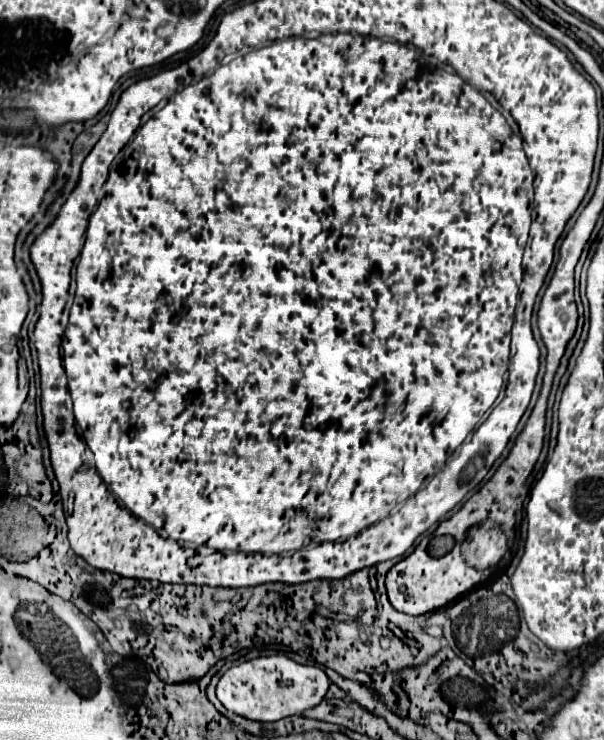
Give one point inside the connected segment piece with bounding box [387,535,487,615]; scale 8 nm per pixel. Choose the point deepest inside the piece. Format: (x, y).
(444, 579)

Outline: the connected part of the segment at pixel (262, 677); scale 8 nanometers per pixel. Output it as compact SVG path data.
M285 655L257 657L223 673L217 683L217 699L225 709L237 709L237 715L261 722L273 722L321 703L329 689L329 677L319 667L301 665Z

